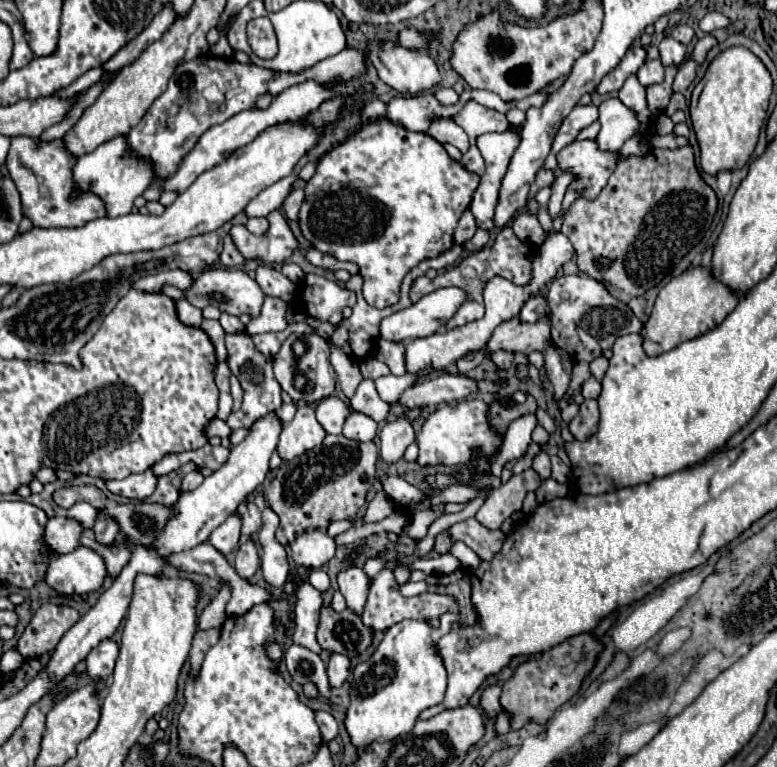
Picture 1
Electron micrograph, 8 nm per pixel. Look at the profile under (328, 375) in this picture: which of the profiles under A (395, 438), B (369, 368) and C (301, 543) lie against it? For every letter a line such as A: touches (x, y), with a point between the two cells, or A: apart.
A: apart
B: apart
C: apart

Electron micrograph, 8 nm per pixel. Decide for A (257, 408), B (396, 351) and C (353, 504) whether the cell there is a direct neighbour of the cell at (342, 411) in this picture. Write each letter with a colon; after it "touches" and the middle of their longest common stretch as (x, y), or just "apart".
A: apart
B: apart
C: touches (334, 434)

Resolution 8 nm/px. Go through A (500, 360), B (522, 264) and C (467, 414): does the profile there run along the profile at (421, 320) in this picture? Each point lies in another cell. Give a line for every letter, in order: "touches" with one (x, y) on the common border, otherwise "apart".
A: apart
B: touches (446, 287)
C: apart

